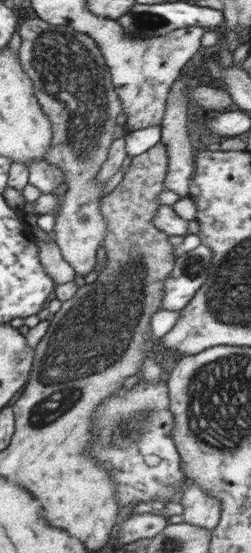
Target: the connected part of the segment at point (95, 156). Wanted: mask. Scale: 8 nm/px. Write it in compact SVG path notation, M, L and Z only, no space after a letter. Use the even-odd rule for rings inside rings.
M40 18L24 20L18 27L18 34L21 40L18 57L22 57L22 65L26 65L30 81L34 81L33 94L38 93L37 101L42 101L41 109L46 109L46 117L50 125L54 125L54 145L50 145L44 162L58 167L63 172L62 182L67 185L58 213L54 216L53 241L74 273L86 278L85 274L90 274L96 265L96 249L106 228L105 215L101 213L100 205L104 198L101 189L104 183L96 177L108 160L109 148L115 137L112 121L120 113L121 103L113 89L112 79L108 77L109 69L104 65L105 59L102 59L97 43L88 34L74 31L69 26L49 25Z

